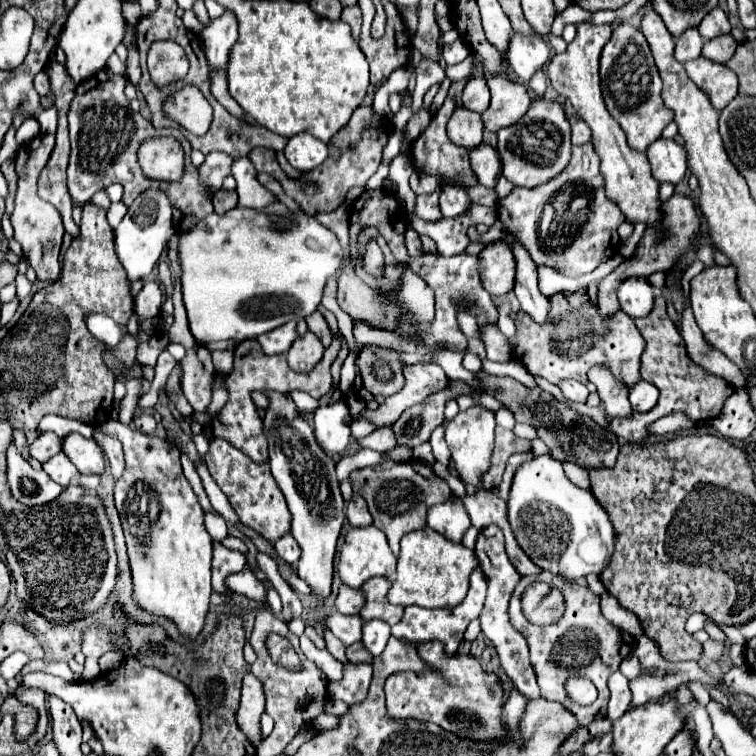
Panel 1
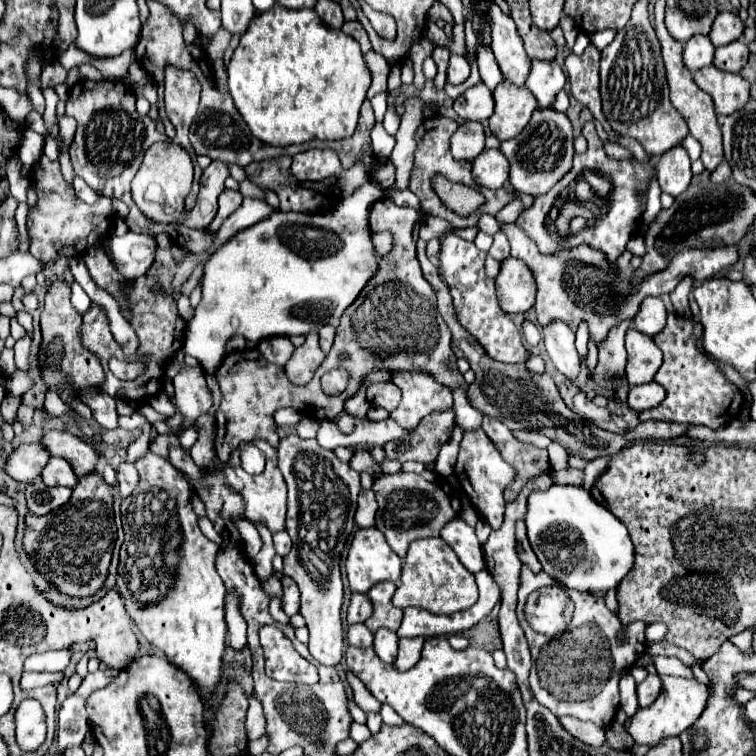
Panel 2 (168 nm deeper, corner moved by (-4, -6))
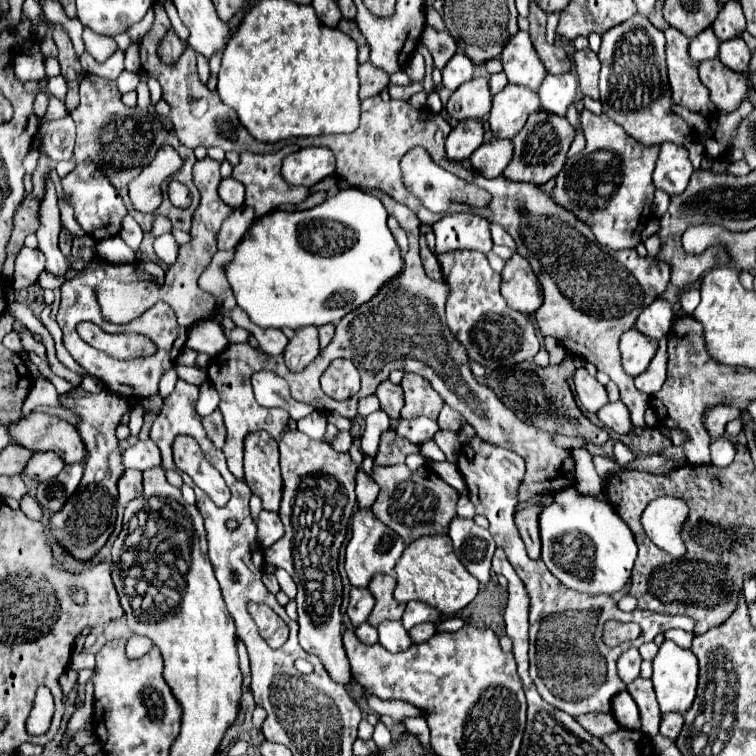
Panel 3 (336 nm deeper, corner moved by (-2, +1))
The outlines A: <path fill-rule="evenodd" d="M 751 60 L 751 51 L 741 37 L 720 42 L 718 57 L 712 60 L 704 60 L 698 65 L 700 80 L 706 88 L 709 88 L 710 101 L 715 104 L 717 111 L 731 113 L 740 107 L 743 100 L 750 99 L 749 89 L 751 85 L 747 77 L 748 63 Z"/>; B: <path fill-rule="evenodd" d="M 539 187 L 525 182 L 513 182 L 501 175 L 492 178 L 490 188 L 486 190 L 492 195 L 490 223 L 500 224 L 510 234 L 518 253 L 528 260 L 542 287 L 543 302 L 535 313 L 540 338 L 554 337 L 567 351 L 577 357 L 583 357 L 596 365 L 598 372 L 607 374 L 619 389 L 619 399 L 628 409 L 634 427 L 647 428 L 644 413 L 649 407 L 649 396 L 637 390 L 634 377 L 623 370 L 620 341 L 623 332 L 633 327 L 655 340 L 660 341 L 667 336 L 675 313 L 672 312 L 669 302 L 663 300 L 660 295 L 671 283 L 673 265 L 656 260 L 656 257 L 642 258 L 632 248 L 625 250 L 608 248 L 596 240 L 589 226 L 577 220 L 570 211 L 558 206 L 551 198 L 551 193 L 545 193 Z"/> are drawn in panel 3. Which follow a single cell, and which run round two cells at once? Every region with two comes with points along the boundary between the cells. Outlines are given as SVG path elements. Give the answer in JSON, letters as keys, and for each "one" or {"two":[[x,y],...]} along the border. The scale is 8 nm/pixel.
{"A":{"two":[[717,58],[727,67],[735,71],[744,72]]},"B":{"two":[[659,297],[656,297],[637,316],[634,323],[635,326]]}}

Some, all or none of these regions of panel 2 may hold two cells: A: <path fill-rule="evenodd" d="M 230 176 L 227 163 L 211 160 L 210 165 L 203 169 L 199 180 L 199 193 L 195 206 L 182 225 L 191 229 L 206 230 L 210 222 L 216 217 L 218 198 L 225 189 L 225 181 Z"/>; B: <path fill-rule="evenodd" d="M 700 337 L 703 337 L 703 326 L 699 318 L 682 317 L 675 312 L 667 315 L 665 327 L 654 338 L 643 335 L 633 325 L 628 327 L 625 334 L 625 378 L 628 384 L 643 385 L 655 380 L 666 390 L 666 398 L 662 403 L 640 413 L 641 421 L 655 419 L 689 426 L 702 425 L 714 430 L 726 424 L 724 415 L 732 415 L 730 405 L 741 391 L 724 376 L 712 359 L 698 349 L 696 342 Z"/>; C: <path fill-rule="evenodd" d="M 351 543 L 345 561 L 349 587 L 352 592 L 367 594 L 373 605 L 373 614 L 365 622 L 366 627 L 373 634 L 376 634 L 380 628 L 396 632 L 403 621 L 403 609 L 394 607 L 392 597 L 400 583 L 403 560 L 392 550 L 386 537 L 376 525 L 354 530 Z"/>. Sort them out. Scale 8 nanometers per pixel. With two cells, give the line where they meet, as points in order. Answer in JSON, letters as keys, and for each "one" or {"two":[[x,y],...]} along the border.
{"A":"one","B":{"two":[[653,338],[662,354],[662,362],[653,376],[654,379]]},"C":{"two":[[397,585],[389,580],[380,581],[367,593]]}}

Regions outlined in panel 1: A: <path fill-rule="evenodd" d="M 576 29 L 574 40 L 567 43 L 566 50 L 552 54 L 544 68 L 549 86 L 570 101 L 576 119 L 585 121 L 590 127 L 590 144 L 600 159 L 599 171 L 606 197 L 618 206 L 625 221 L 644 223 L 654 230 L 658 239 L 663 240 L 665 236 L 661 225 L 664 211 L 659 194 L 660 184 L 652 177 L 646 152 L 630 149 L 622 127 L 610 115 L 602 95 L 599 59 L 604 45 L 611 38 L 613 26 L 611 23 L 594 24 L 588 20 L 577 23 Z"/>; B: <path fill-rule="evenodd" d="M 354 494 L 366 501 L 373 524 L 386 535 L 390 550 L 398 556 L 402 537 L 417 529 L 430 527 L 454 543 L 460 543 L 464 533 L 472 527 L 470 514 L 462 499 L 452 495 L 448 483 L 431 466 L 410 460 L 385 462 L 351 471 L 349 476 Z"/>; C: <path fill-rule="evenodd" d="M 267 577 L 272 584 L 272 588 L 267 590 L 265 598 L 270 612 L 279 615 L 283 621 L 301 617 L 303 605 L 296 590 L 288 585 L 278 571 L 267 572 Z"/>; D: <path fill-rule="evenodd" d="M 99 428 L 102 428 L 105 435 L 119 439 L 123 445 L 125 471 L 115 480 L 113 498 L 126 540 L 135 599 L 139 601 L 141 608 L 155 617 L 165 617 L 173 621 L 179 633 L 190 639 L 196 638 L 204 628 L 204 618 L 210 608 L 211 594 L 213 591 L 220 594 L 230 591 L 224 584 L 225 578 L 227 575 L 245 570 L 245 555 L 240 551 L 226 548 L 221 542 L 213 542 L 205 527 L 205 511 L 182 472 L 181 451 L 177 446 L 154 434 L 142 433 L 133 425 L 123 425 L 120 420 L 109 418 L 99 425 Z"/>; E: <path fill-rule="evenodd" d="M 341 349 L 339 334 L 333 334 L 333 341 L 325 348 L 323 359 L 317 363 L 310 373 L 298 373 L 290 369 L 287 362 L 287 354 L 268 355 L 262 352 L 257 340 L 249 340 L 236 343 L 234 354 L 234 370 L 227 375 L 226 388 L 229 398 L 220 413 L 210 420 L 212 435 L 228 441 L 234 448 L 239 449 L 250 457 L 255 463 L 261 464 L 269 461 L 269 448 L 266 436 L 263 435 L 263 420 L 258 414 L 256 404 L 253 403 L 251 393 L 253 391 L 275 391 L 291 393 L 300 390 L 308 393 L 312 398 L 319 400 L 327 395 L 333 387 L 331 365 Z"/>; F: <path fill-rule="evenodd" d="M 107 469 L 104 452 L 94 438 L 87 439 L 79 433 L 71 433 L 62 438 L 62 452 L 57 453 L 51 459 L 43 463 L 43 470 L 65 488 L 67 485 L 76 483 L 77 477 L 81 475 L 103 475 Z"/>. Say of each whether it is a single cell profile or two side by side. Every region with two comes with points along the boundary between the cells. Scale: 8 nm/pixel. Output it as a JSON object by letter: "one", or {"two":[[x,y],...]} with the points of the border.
{"A":"one","B":{"two":[[453,497],[433,504],[428,509],[425,519],[427,525]]},"C":{"two":[[272,586],[281,600],[280,615]]},"D":{"two":[[213,542],[210,561],[210,583],[213,590]]},"E":"one","F":{"two":[[62,452],[69,458],[79,474]]}}

